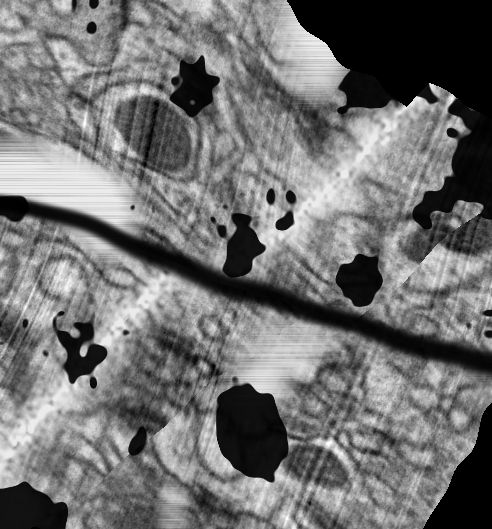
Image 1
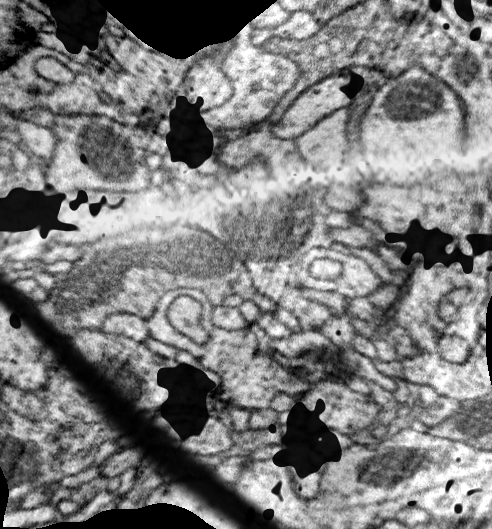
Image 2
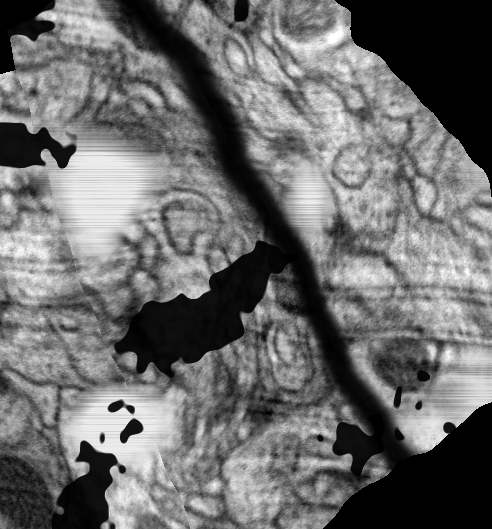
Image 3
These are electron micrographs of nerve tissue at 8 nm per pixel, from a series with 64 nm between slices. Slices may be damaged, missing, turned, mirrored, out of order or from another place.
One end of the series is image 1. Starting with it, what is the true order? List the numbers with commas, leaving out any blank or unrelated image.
1, 3, 2

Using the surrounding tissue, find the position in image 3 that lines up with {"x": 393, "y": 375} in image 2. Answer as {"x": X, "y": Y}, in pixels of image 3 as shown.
{"x": 222, "y": 447}

